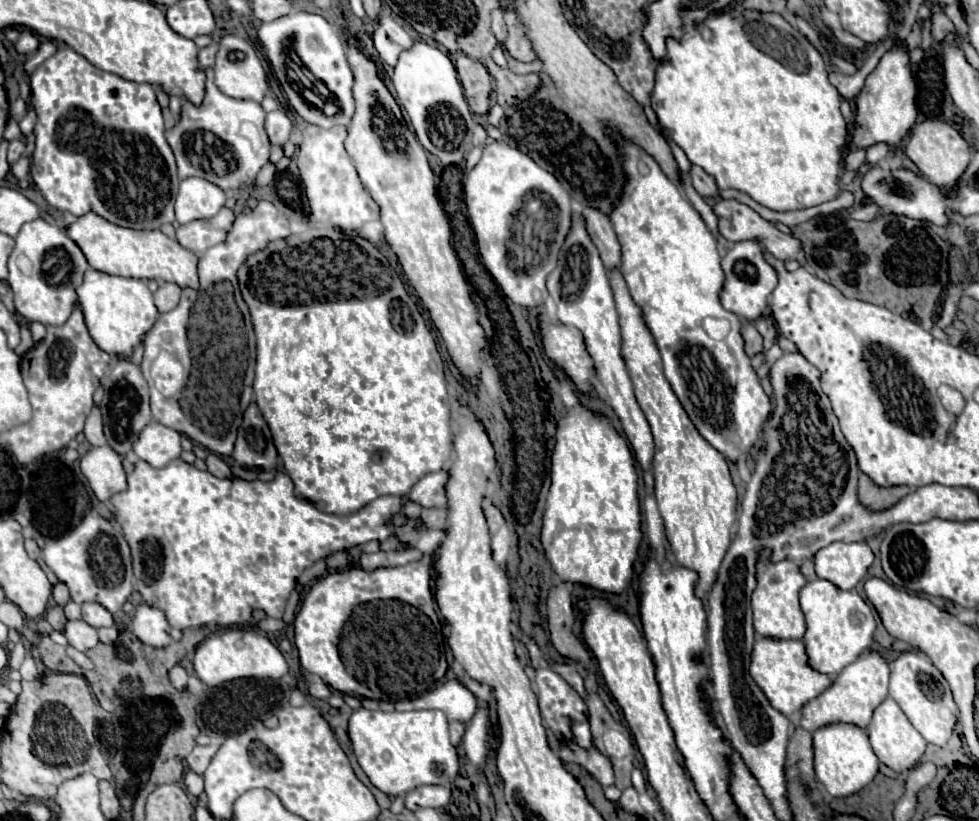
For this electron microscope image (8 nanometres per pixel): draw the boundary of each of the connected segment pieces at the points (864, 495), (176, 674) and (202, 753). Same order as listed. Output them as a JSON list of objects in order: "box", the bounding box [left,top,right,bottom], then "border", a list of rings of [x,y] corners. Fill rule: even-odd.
[{"box":[858,476,908,512],"border":[[[868,476],[858,480],[858,500],[868,512],[882,512],[898,504],[908,494],[908,488],[874,488]]]},{"box":[170,664,188,690],"border":[[[176,664],[176,666],[170,670],[170,680],[172,680],[172,684],[174,684],[178,690],[186,690],[188,672],[184,670],[184,666],[182,666],[182,664]]]},{"box":[186,744,220,774],"border":[[[218,744],[196,746],[196,748],[188,754],[188,758],[186,758],[188,768],[190,768],[190,770],[194,770],[194,772],[198,772],[198,774],[202,774],[202,772],[208,768],[208,764],[210,764],[212,756],[218,752],[218,748],[220,748]]]}]

